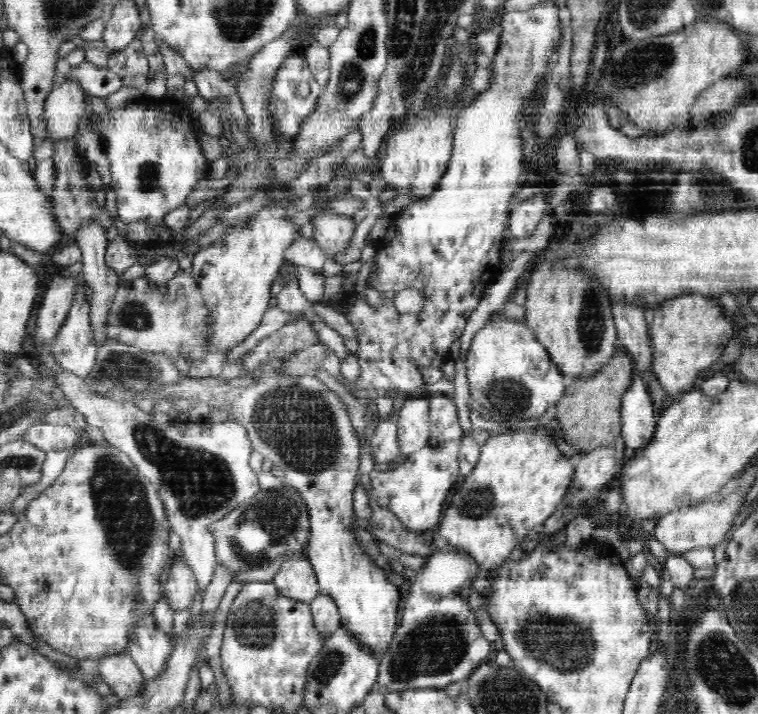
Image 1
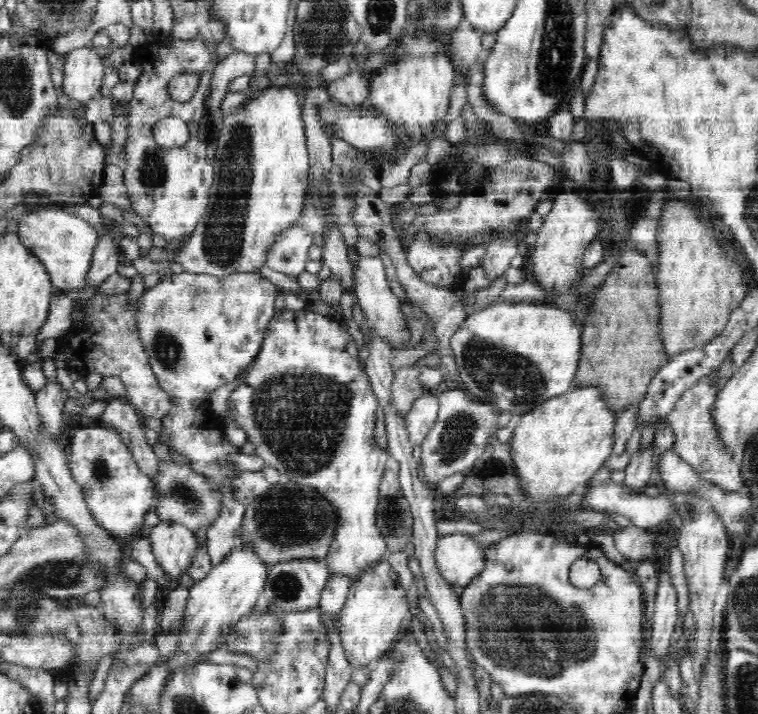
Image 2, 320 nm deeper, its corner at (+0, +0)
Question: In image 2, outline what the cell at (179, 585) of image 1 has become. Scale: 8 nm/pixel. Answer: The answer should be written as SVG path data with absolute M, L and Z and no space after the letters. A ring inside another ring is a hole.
M160 519L148 530L147 538L162 570L178 583L198 550L195 532L182 524Z

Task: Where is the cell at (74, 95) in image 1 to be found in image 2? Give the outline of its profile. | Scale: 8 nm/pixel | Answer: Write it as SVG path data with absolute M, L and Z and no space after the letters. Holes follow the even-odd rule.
M90 45L70 50L64 56L62 92L86 105L100 93L104 59Z

